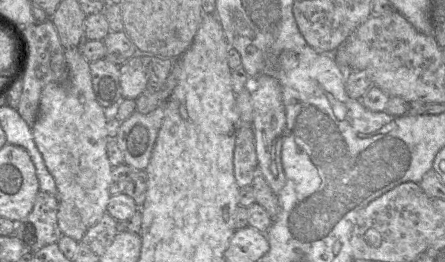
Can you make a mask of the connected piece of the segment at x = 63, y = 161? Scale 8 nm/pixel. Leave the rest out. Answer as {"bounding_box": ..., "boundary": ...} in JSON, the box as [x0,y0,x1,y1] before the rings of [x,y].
{"bounding_box":[31,48,112,229],"boundary":[[[78,48],[65,49],[65,58],[69,77],[63,83],[49,83],[43,88],[38,116],[31,129],[35,145],[55,180],[59,201],[72,205],[88,229],[107,212],[111,196],[112,165],[106,149],[110,137],[105,108],[98,103],[93,90],[90,62]]]}

